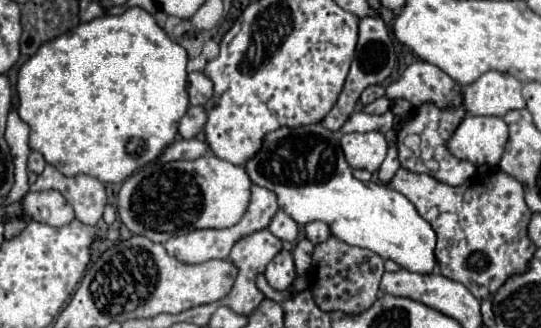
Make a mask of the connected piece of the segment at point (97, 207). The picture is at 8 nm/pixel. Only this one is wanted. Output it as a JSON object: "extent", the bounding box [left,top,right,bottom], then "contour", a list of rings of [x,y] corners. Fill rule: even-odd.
{"extent":[29,165,107,225],"contour":[[[47,165],[39,179],[29,187],[29,191],[59,191],[75,209],[75,217],[87,225],[97,225],[103,215],[107,193],[105,185],[91,175],[65,177],[53,165]]]}

